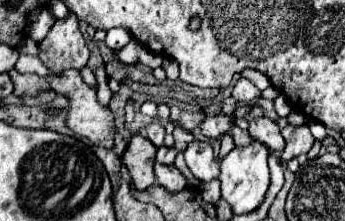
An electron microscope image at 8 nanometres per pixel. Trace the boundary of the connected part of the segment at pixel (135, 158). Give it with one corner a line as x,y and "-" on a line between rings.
135,134
129,140
127,150
123,152
121,160
129,170
135,190
145,190
155,184
155,174
153,174
155,150
157,148
147,138
143,138
141,134

